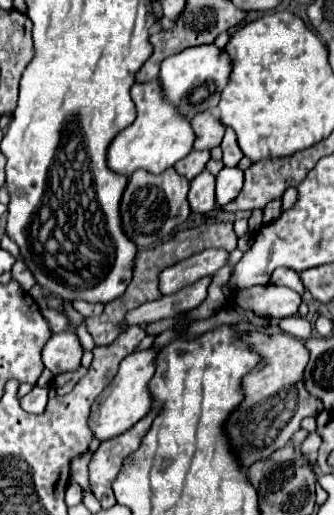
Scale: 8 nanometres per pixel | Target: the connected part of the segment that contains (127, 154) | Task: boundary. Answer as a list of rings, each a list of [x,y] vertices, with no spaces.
[[[156,80],[142,84],[136,82],[130,88],[130,94],[136,104],[138,116],[130,126],[120,130],[118,136],[112,140],[112,144],[108,146],[108,154],[106,154],[108,168],[122,176],[130,176],[140,168],[152,174],[162,174],[164,170],[172,168],[178,160],[190,154],[194,132],[190,128],[190,122],[184,116],[178,116],[178,112],[174,112],[174,108],[170,108],[166,100],[162,100]]]

